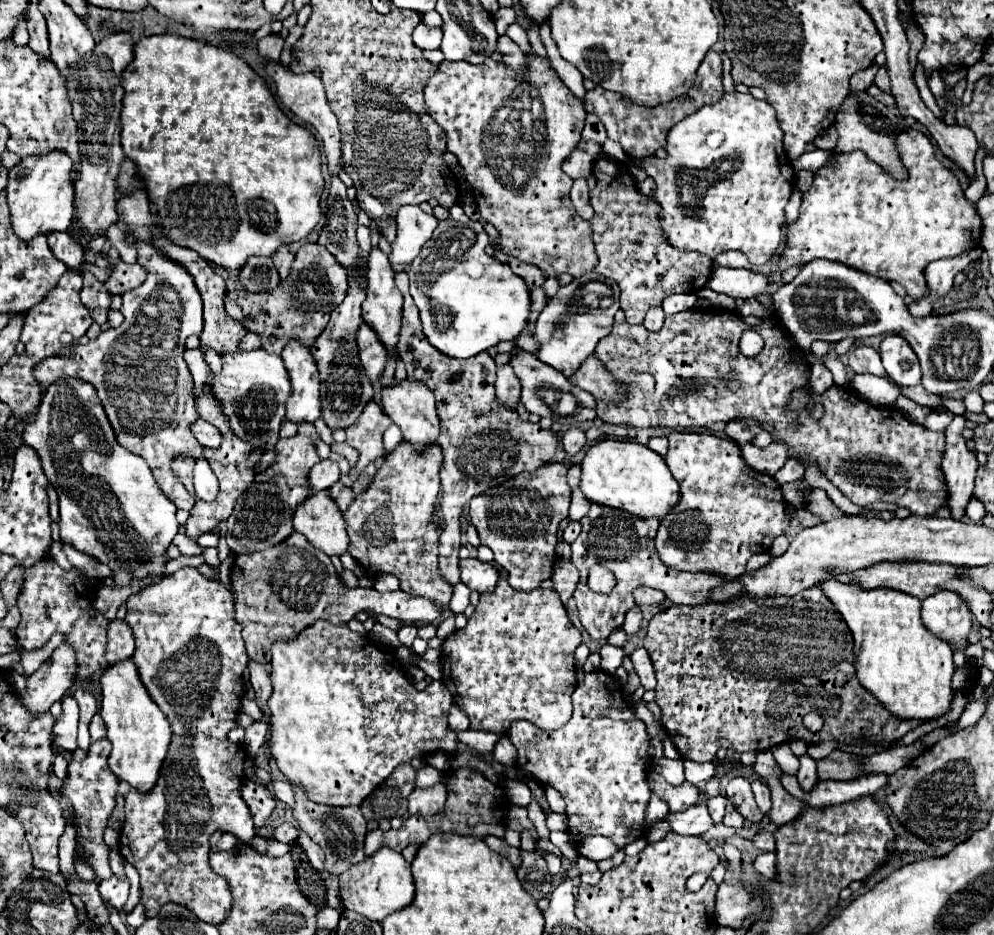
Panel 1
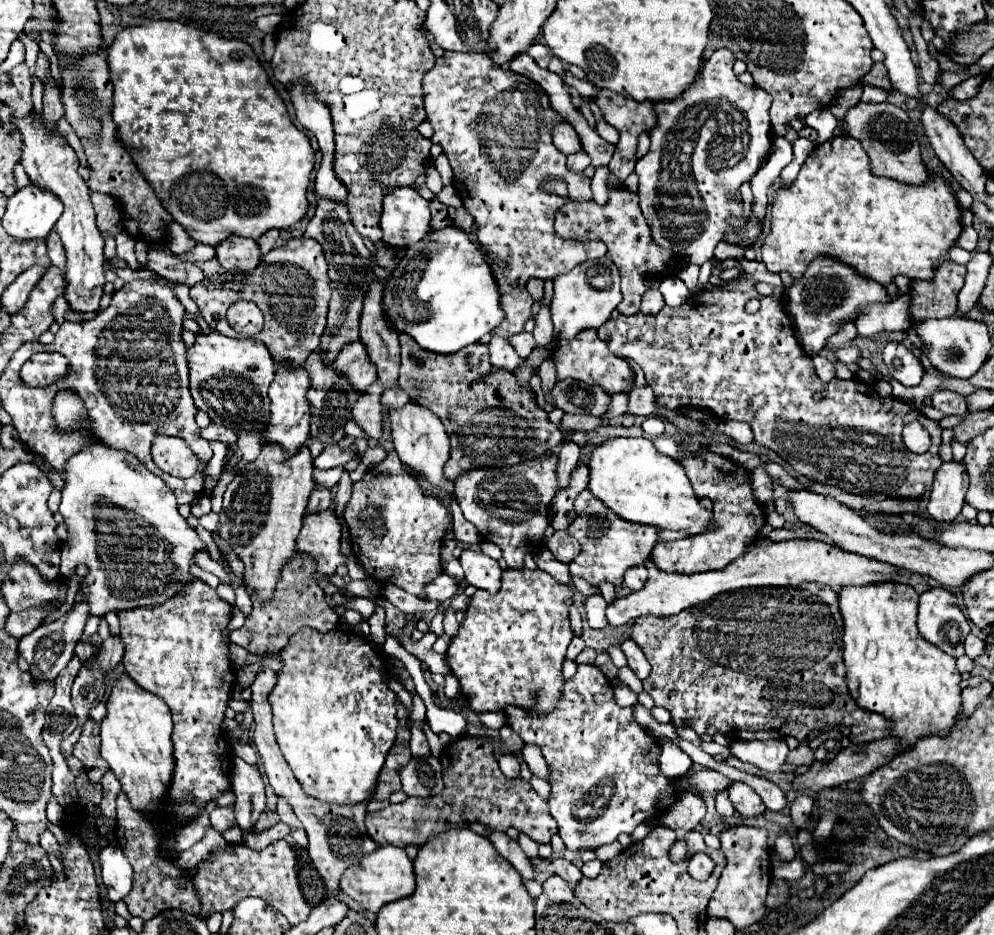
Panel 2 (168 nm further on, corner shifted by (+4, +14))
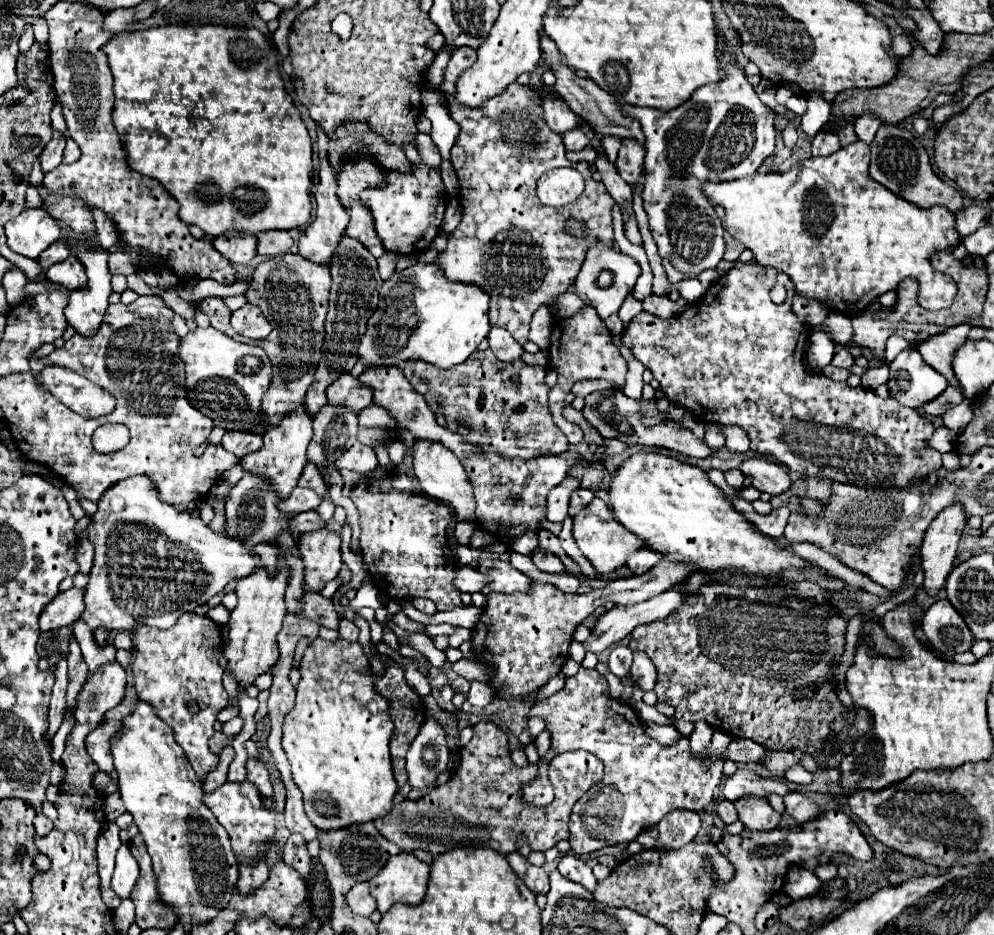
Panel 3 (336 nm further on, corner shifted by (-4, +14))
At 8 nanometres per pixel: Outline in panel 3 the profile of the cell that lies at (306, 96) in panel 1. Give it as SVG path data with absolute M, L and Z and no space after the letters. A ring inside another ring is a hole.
M318 126L318 148L320 148L320 184L314 192L316 198L316 218L312 224L308 224L308 228L302 232L298 248L300 254L316 264L330 264L330 256L334 256L334 248L338 246L338 236L342 236L342 232L346 230L346 224L350 220L350 216L346 214L346 208L342 206L338 194L336 194L336 180L334 180L334 172L332 172L332 164L328 160L328 134Z

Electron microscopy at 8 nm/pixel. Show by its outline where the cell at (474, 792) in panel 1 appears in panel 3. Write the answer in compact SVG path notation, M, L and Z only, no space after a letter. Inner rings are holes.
M478 722L474 726L472 740L460 750L460 764L456 772L444 786L434 788L418 800L404 800L396 804L384 818L374 820L374 824L386 840L394 842L404 852L420 848L438 856L458 846L490 846L500 854L508 854L516 850L516 836L520 832L528 836L532 850L544 852L560 840L568 840L570 810L582 792L602 780L604 766L586 750L554 756L549 763L548 777L554 784L555 798L548 806L534 806L522 798L522 786L530 784L536 774L538 766L534 764L528 764L526 768L514 766L510 760L508 738L500 726L494 722Z

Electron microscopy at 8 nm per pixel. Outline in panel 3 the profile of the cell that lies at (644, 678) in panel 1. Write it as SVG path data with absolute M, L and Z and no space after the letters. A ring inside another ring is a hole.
M634 652L634 662L630 668L630 674L636 678L638 686L646 692L654 688L656 682L656 668L652 664L652 660L644 654L644 652Z

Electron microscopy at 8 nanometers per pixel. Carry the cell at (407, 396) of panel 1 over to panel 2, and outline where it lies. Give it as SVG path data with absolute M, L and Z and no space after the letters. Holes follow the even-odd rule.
M408 402L400 410L390 412L390 424L392 424L392 440L398 458L402 464L406 464L418 478L428 480L436 488L444 490L446 494L452 494L454 482L446 478L444 464L450 458L450 444L444 430L444 424L424 406L418 406L414 402Z

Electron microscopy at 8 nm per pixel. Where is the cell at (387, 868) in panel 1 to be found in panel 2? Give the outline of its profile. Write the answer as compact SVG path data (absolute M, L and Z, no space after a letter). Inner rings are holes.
M380 846L370 856L364 856L362 862L354 868L348 868L340 880L340 890L352 900L362 904L370 912L378 912L384 904L406 898L414 892L414 868L412 860L406 856L404 848L398 846Z

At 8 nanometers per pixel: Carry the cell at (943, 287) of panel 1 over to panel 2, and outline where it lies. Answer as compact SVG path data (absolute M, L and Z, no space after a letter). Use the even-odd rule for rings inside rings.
M964 228L964 230L962 230L962 234L958 236L956 244L958 244L960 248L964 248L964 250L972 252L972 250L976 248L976 244L978 244L978 232L976 232L974 228Z

